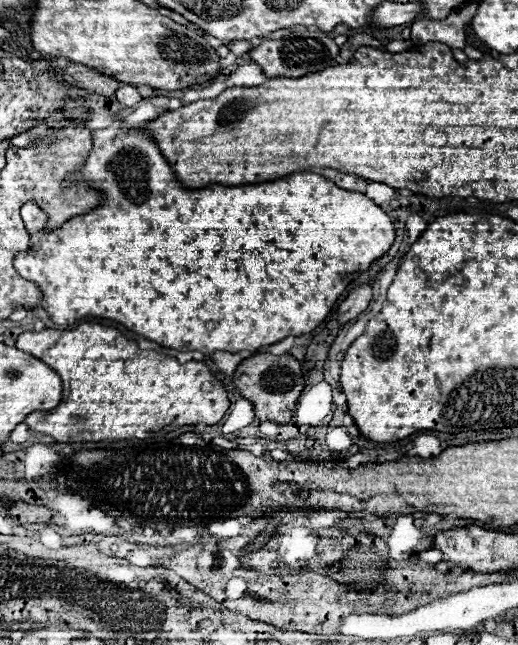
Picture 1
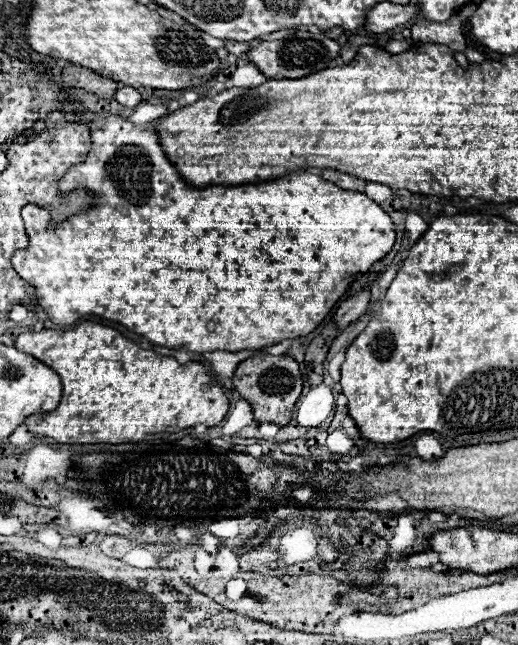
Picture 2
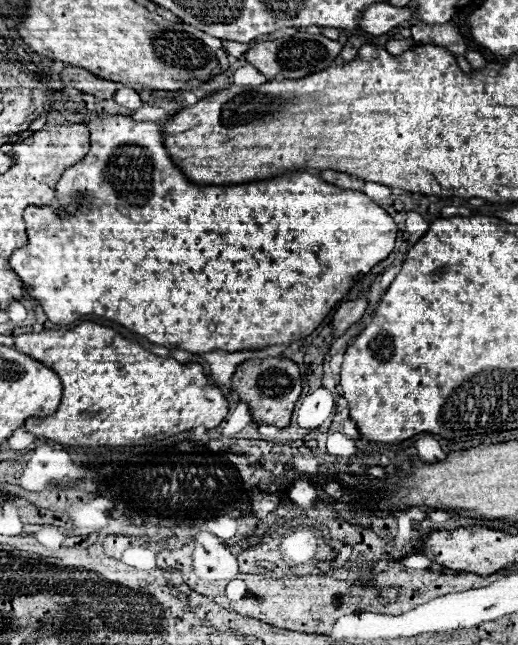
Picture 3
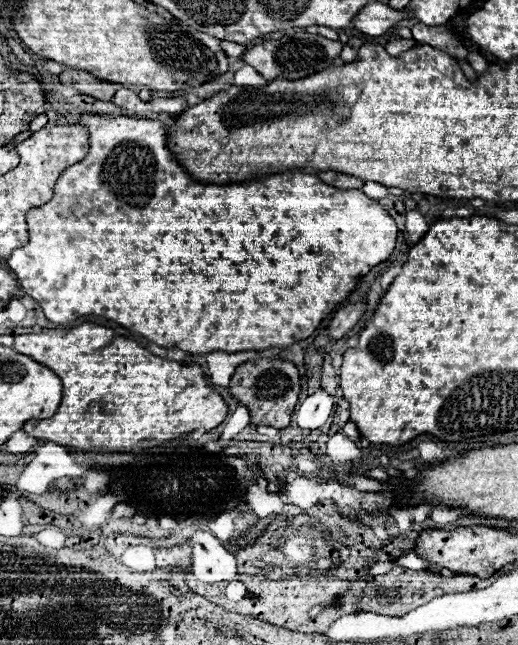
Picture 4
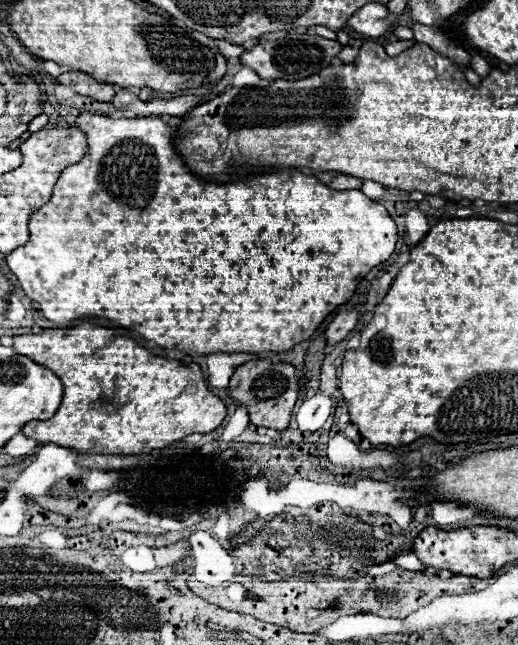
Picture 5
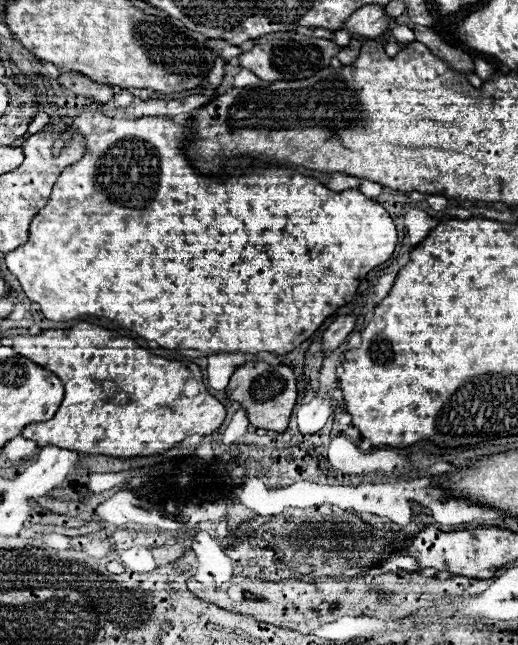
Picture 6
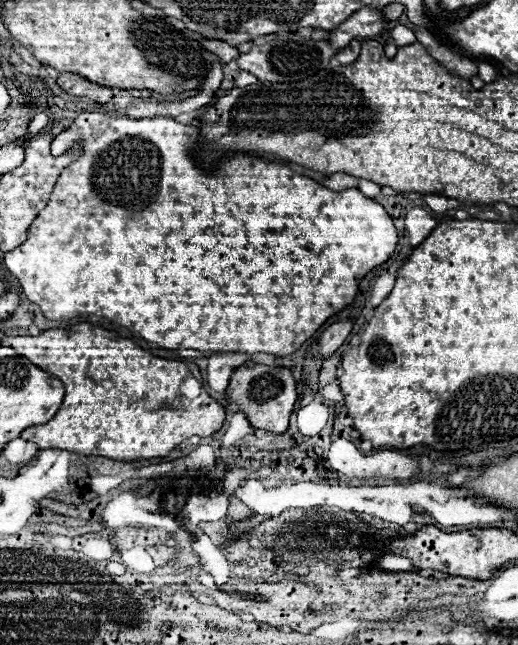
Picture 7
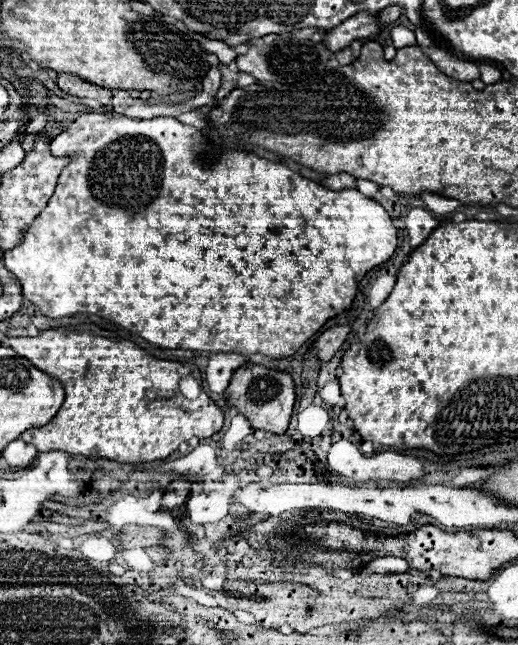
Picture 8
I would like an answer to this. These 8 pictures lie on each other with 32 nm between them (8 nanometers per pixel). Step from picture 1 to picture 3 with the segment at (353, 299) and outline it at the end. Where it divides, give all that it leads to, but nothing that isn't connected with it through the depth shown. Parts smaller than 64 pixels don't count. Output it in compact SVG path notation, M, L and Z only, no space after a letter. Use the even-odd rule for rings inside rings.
M362 294L356 300L342 302L332 318L334 336L342 336L352 324L356 324L362 318L362 314L366 312L366 306L368 306L368 294Z

